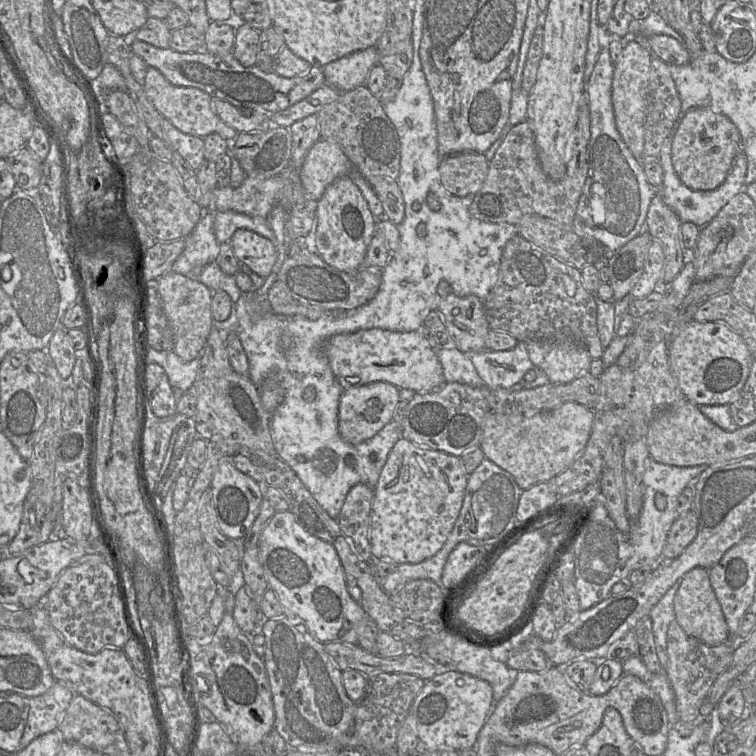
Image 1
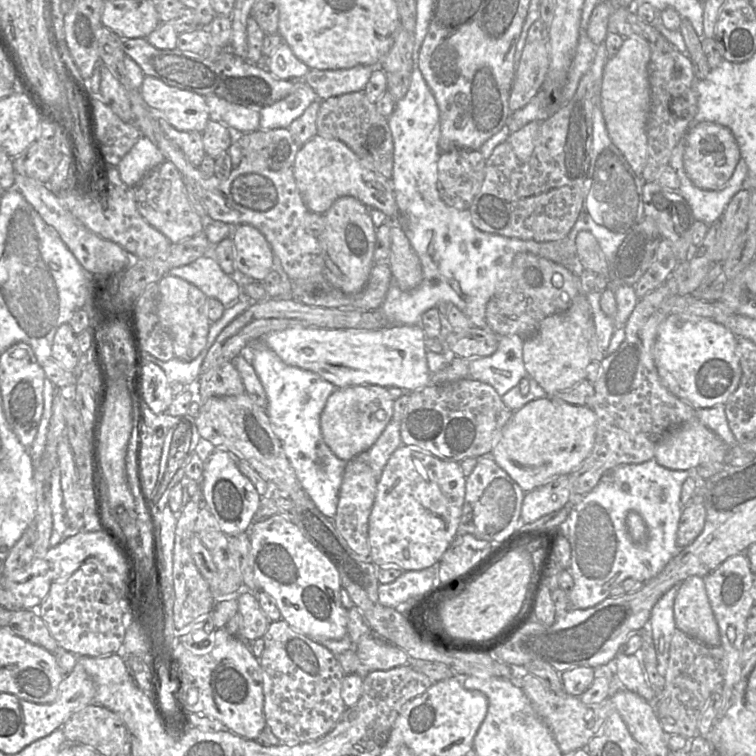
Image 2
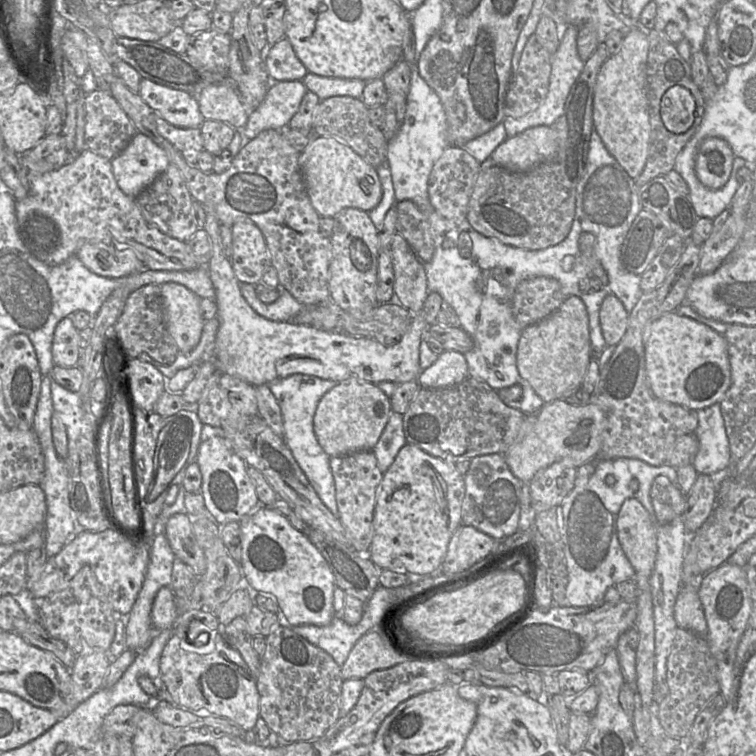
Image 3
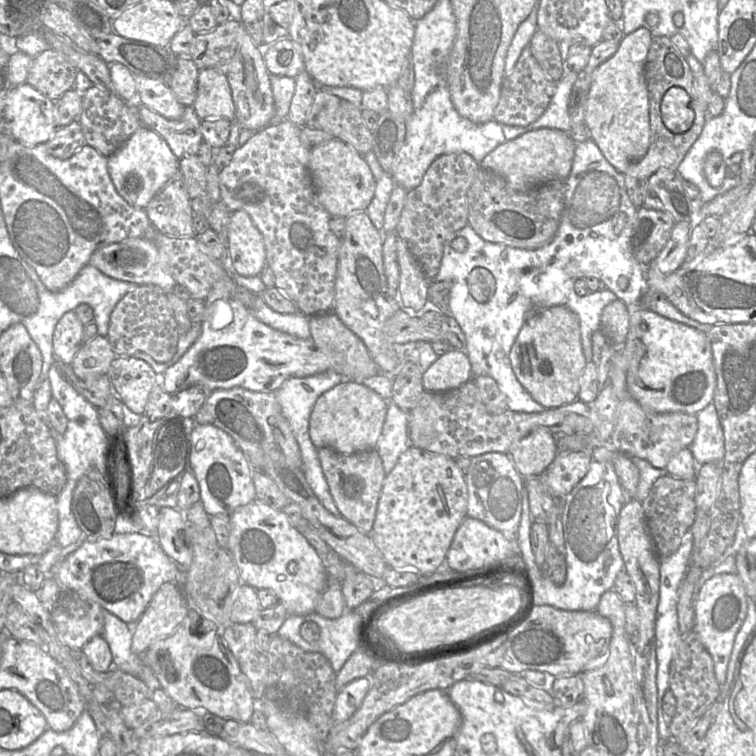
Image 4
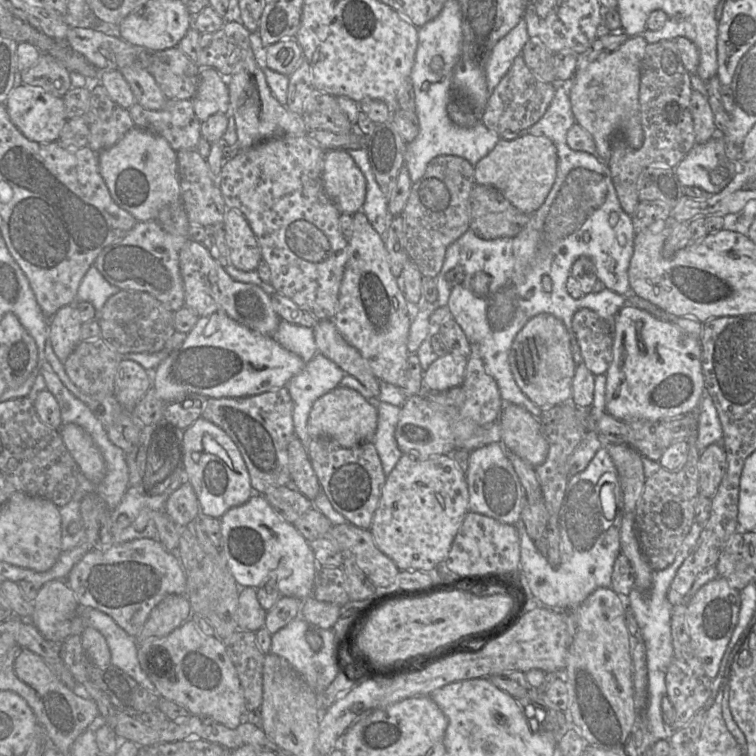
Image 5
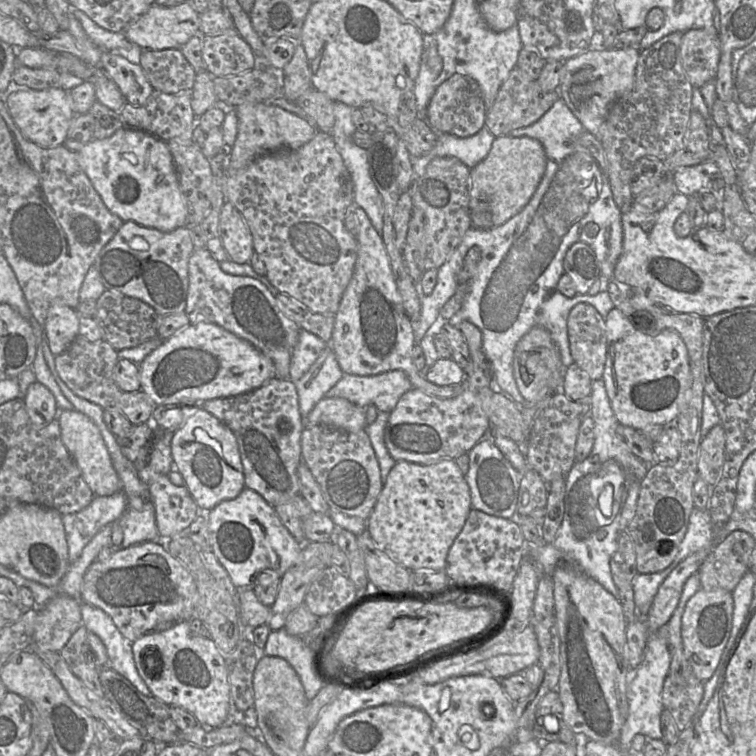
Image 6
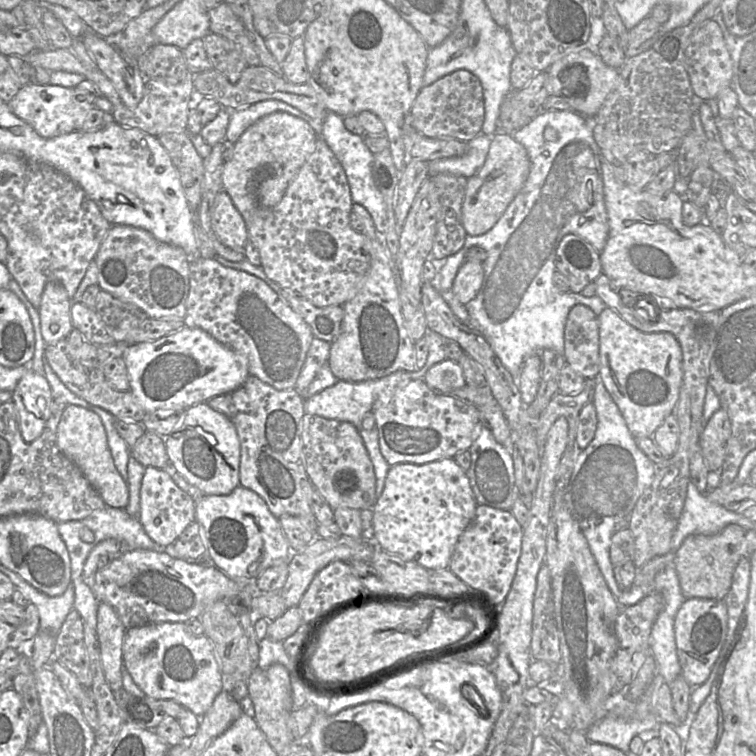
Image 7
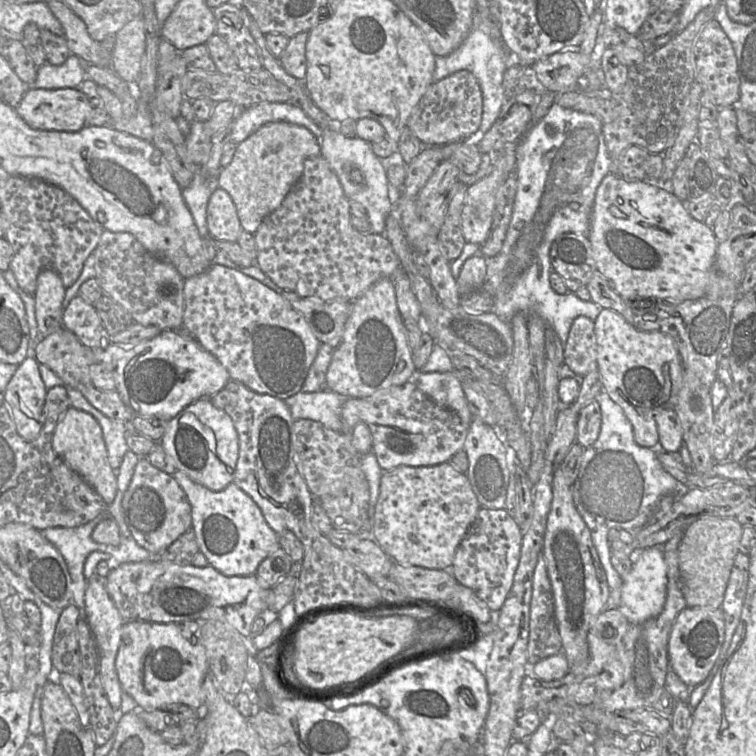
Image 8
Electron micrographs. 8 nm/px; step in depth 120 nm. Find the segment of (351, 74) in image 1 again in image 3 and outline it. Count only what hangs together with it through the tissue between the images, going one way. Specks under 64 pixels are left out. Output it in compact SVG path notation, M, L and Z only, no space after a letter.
M307 72L302 82L308 91L312 91L318 96L320 101L333 96L362 99L366 85L366 81L361 79L324 77L310 72Z

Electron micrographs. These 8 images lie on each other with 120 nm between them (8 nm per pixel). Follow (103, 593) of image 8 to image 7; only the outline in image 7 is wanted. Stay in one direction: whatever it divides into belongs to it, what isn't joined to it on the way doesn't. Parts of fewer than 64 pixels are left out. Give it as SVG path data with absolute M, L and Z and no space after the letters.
M99 602L96 633L104 674L113 692L123 688L123 642L126 631L114 608Z

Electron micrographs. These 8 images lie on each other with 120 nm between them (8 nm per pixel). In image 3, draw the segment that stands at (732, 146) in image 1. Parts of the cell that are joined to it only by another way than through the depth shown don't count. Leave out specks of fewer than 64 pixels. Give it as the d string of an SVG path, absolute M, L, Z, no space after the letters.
M706 137L697 146L694 169L698 180L710 189L723 187L731 174L735 155L727 141Z

